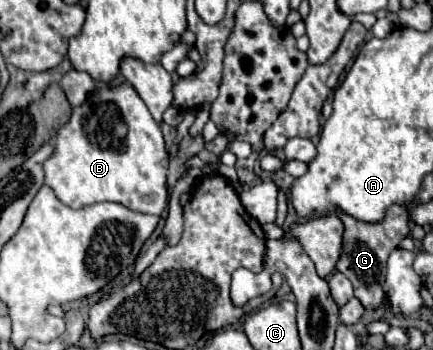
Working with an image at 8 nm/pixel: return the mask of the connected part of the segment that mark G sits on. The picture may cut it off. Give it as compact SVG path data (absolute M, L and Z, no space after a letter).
M393 205L381 223L363 223L341 211L337 211L337 215L345 225L343 255L337 263L337 271L341 271L353 283L355 297L361 301L365 311L373 313L379 307L387 305L387 295L383 293L383 281L385 281L385 273L387 273L385 263L387 263L387 257L391 255L391 251L395 251L399 247L399 241L409 235L407 207Z

